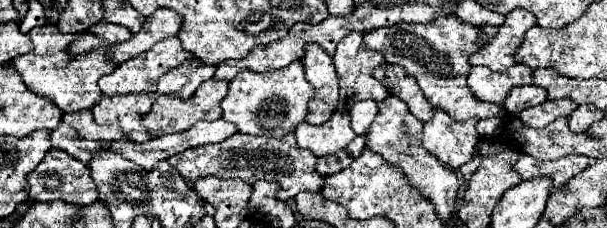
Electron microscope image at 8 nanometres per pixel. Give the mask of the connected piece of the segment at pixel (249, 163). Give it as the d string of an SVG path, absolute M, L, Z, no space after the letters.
M234 133L232 137L220 143L208 143L208 145L200 145L200 147L192 147L188 151L176 153L168 161L188 181L196 181L202 177L220 177L220 179L236 177L250 185L258 179L276 181L280 185L280 195L286 201L300 191L320 191L324 181L324 177L316 175L316 169L314 169L316 155L312 155L312 151L298 149L294 133L284 135L282 139Z

